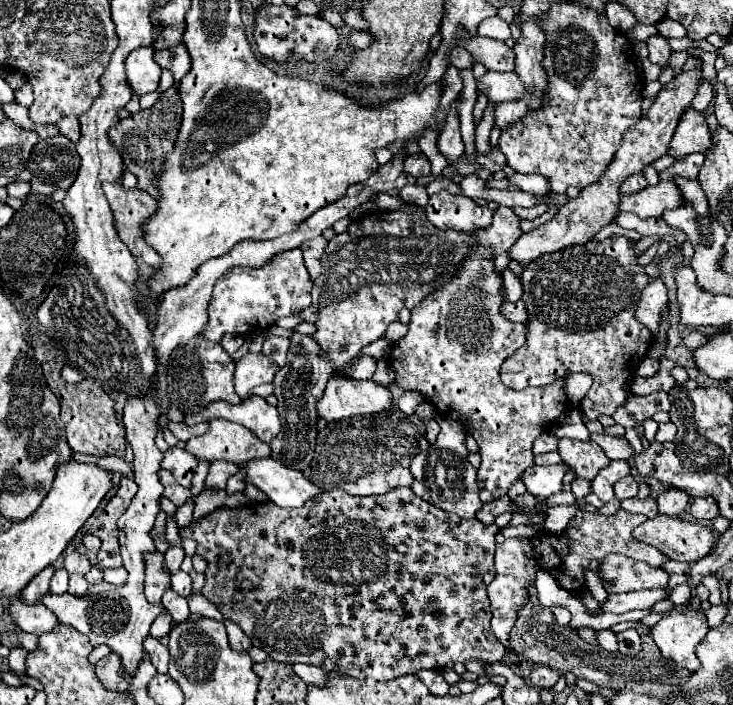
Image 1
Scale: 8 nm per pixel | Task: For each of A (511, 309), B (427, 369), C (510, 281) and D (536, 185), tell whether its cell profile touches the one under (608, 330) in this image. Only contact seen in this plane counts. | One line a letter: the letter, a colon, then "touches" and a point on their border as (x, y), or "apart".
A: touches (527, 310)
B: touches (526, 386)
C: touches (522, 288)
D: apart

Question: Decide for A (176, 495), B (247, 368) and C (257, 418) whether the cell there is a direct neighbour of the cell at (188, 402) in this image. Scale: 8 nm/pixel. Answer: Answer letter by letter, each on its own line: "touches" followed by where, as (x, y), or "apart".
A: apart
B: touches (234, 383)
C: touches (210, 402)

